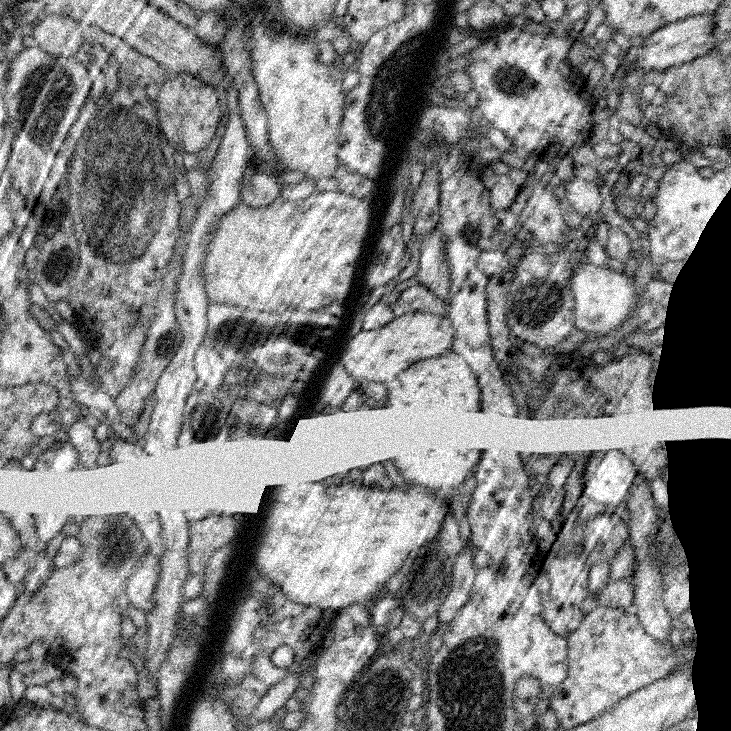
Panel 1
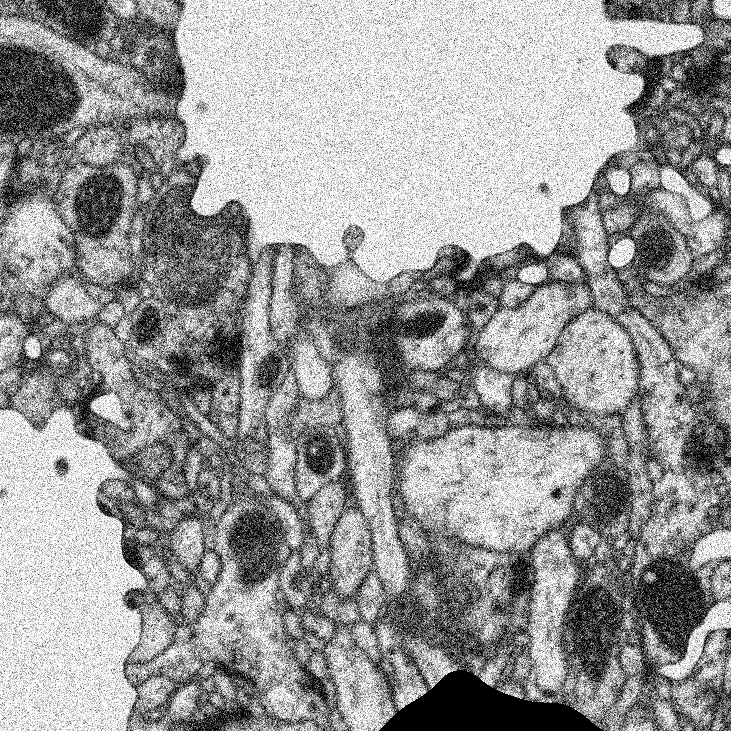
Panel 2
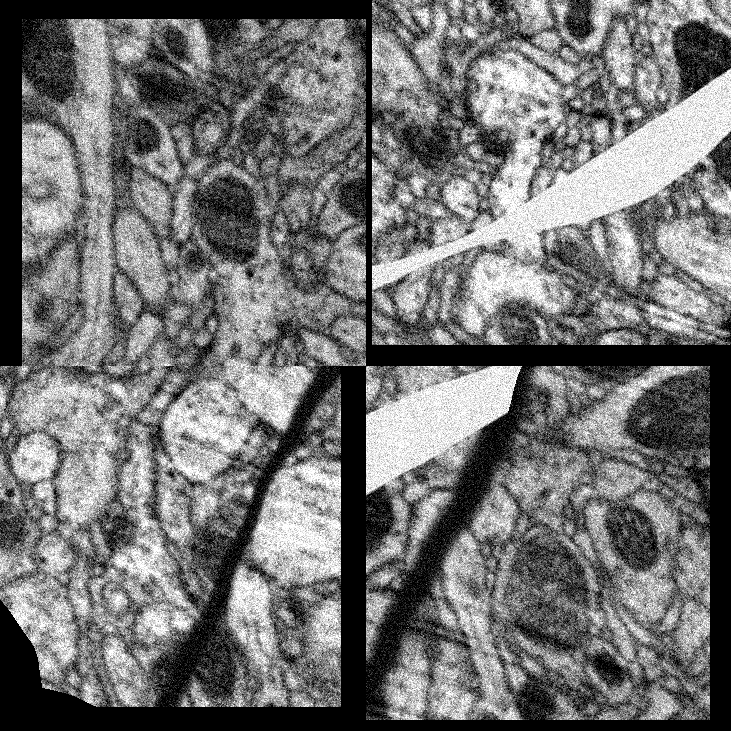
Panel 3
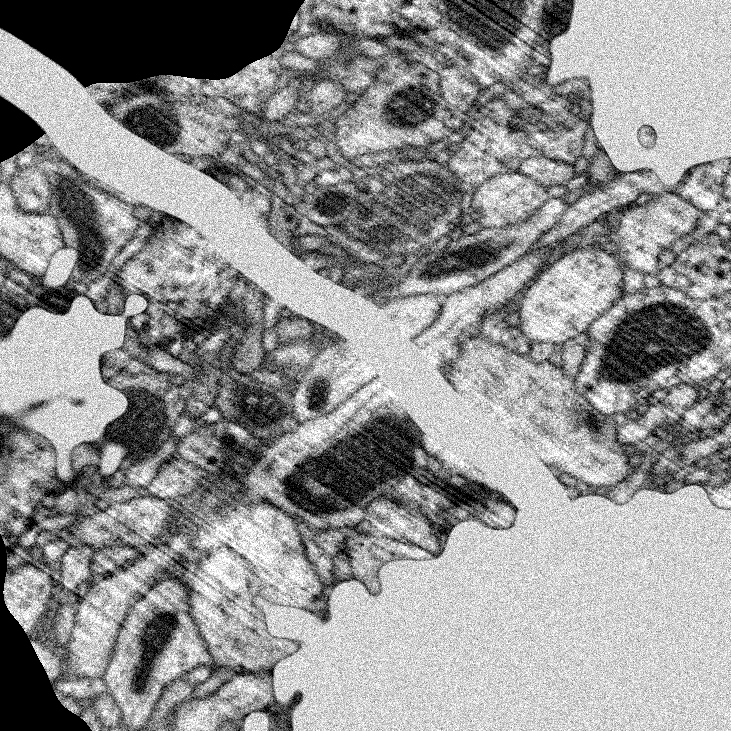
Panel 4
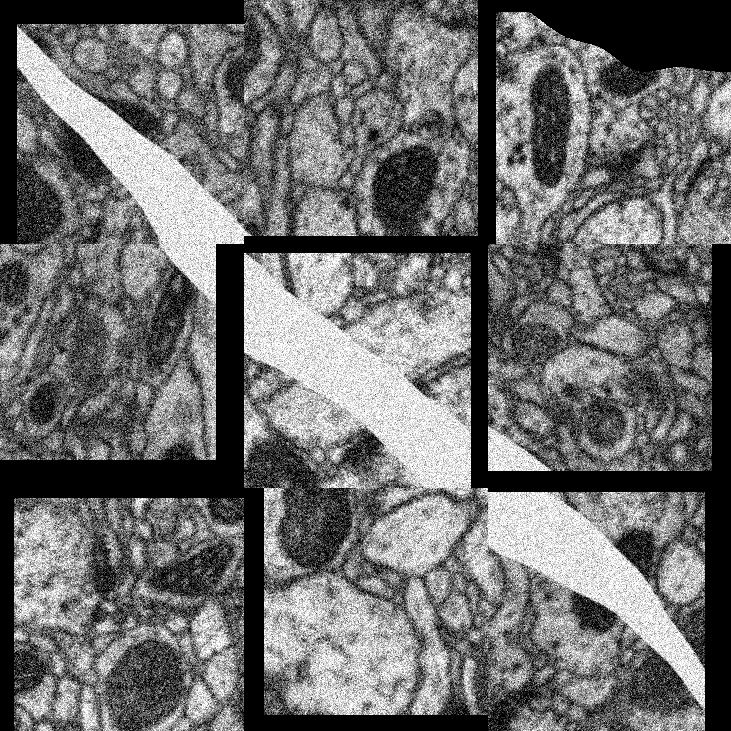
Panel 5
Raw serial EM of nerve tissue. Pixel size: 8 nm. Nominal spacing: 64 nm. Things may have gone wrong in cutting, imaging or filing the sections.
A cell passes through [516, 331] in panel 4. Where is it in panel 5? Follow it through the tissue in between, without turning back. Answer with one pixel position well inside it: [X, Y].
[273, 379]

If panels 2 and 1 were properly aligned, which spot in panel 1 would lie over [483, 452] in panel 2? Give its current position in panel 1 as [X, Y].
[304, 507]

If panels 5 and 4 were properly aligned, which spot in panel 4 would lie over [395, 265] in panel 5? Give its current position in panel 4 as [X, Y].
[609, 370]

